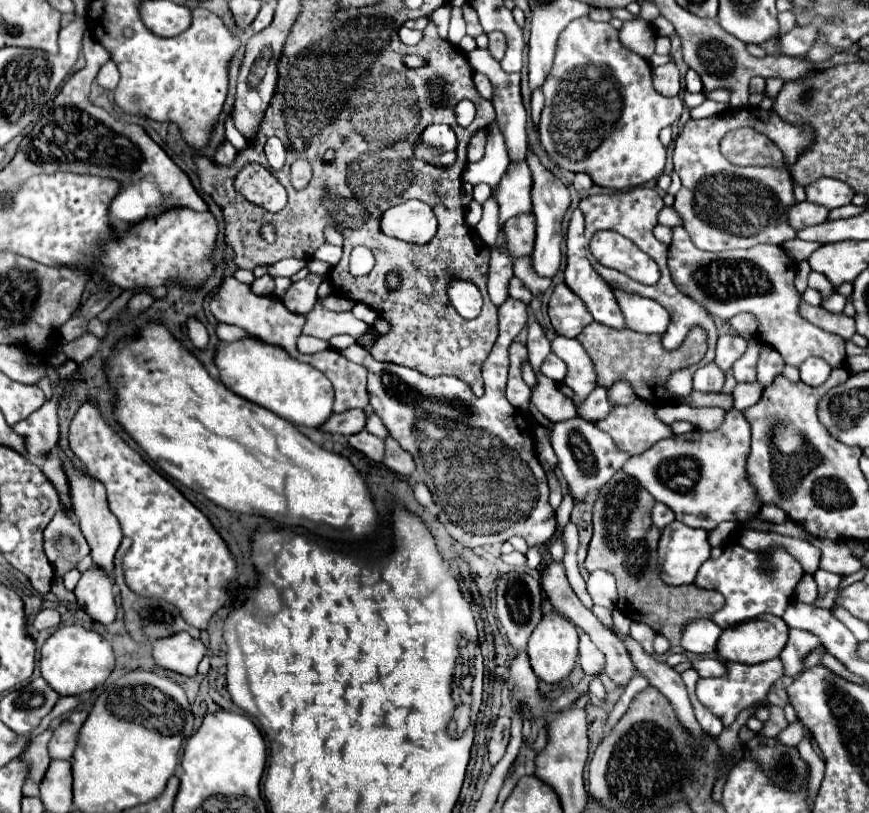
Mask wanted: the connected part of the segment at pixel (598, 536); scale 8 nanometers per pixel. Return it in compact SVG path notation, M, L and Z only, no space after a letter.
M619 471L615 473L599 491L595 509L593 509L593 539L587 549L585 567L589 573L605 569L617 579L617 609L631 621L649 625L653 631L665 635L671 641L671 647L677 645L681 627L689 619L711 617L723 607L723 595L717 591L707 591L701 587L665 585L657 575L657 541L661 529L651 523L651 507L655 499L649 491L641 487L635 477Z

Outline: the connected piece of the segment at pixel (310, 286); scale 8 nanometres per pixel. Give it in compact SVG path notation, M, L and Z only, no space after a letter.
M309 273L305 279L297 281L291 285L291 289L287 291L287 295L283 297L283 303L289 311L293 313L301 313L305 315L307 311L311 311L311 307L317 301L317 289L321 285L325 277L317 275L317 273Z

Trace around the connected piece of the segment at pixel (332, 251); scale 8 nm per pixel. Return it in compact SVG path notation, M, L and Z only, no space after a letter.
M325 243L325 245L321 245L321 247L313 253L313 257L319 259L319 261L325 261L325 263L329 263L329 265L337 265L339 259L341 259L341 247L335 247L335 245L331 245L331 243Z

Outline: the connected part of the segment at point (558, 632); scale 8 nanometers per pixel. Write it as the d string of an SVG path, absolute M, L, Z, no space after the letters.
M545 613L543 619L539 621L539 627L535 627L529 645L527 645L527 653L531 659L531 667L535 671L535 675L545 681L545 683L559 683L565 677L569 677L569 673L575 667L577 661L577 631L573 627L573 623L569 619L565 619L559 613Z

